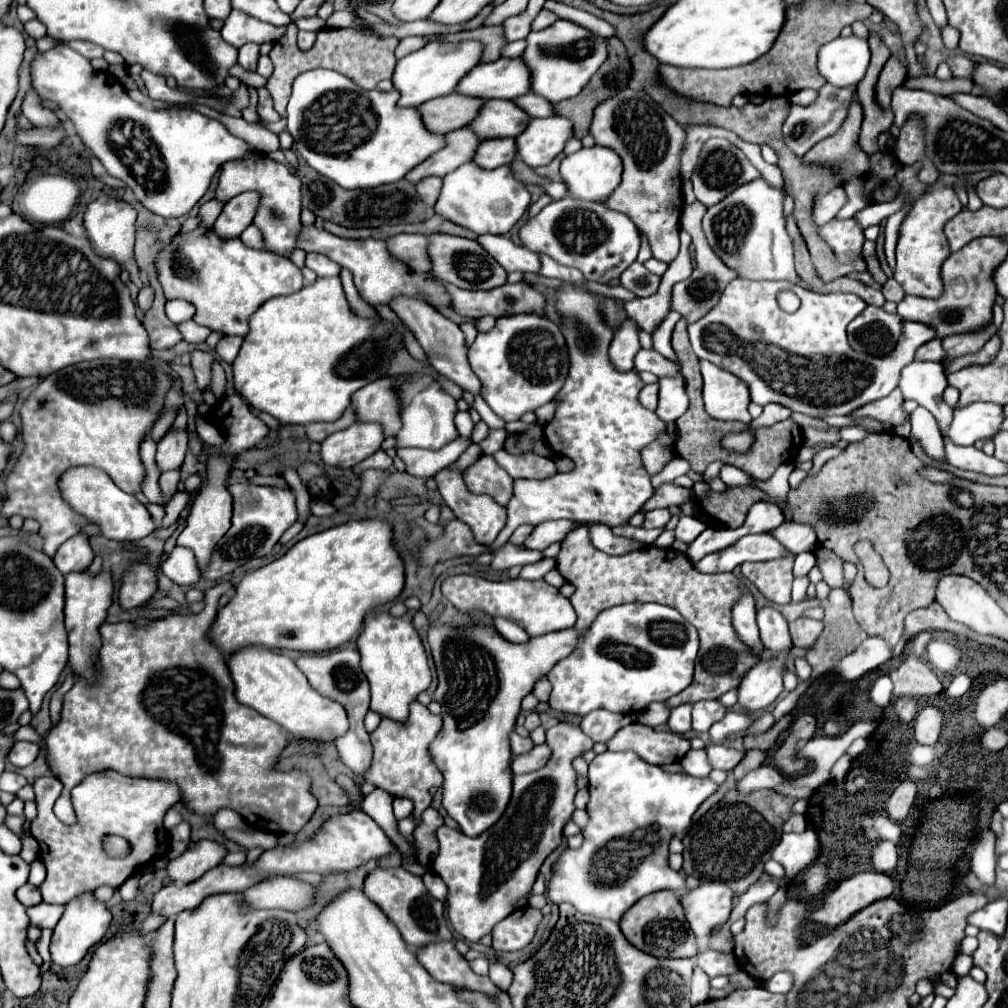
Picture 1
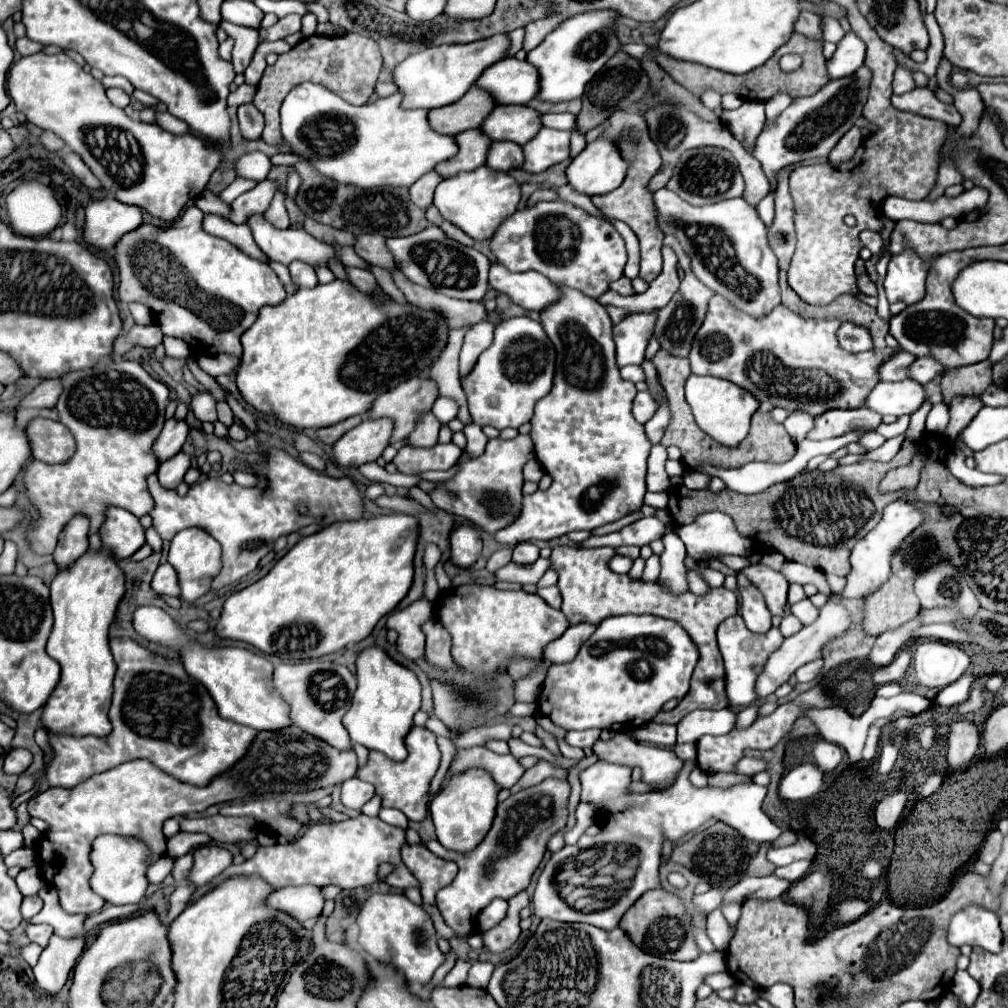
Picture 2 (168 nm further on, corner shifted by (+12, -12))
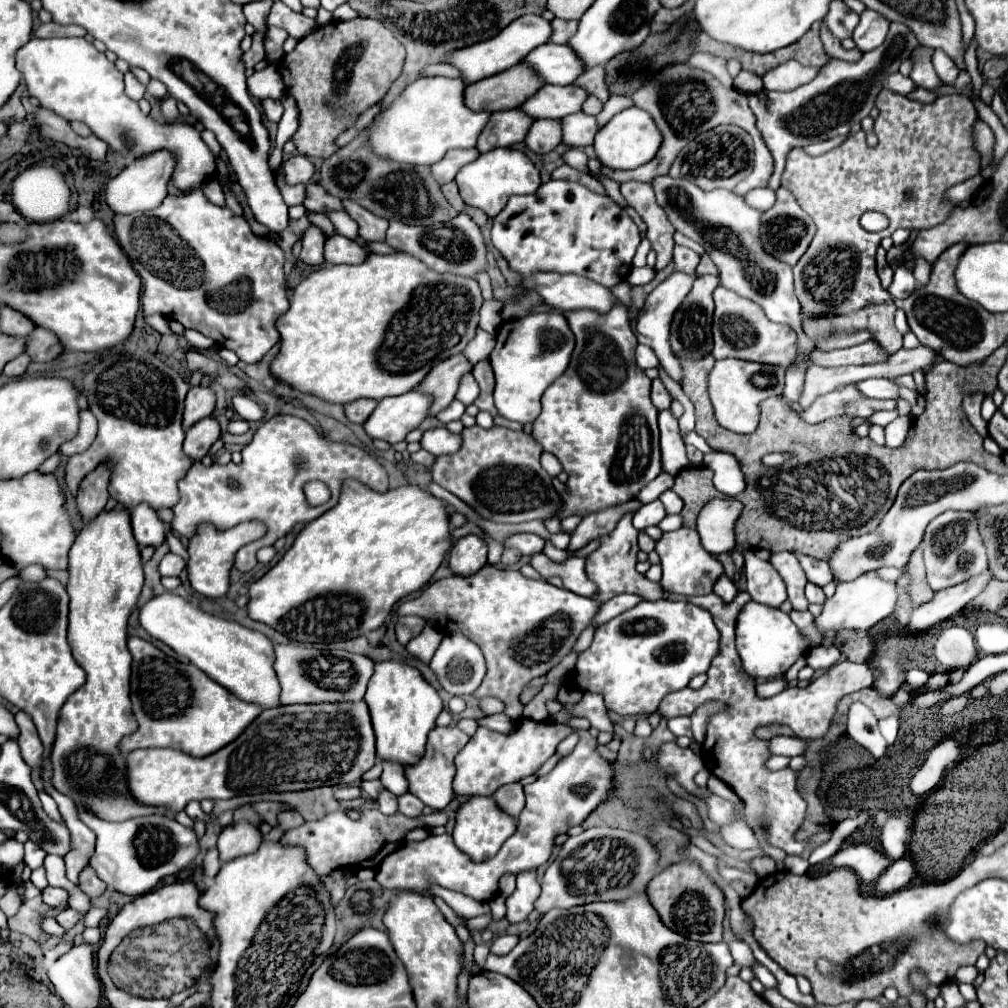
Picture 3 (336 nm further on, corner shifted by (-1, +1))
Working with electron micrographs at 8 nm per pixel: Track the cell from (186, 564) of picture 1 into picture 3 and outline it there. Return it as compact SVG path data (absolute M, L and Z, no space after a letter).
M166 554L160 562L160 574L162 576L178 576L184 568L184 560L178 554Z

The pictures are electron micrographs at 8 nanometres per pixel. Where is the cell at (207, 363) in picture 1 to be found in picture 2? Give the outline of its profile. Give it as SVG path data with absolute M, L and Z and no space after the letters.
M201 391L197 395L191 397L191 403L189 403L189 409L195 413L195 417L199 421L215 421L217 419L217 413L215 413L215 399L207 393L207 391Z

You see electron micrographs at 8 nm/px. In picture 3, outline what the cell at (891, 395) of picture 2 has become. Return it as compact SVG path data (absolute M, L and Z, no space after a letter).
M870 378L864 382L858 382L856 388L866 396L866 398L898 398L898 386L892 380L884 380L884 378Z

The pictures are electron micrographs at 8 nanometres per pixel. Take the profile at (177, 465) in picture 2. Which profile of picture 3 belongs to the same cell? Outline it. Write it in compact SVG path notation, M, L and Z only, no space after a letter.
M208 416L198 420L194 426L190 426L186 430L186 440L184 440L184 452L194 458L194 460L202 460L210 446L220 438L220 424L216 418Z

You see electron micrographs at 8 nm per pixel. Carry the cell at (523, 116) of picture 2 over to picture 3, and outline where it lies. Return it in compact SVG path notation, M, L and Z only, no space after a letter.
M546 84L532 98L522 104L522 110L540 120L540 118L564 118L568 114L576 114L582 110L582 102L586 102L588 92L580 86L554 86Z

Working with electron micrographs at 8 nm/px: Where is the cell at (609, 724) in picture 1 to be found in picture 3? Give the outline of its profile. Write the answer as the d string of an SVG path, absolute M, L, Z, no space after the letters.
M570 734L566 740L562 740L562 742L558 744L558 750L556 750L556 754L558 754L560 758L568 756L568 754L574 750L576 742L578 742L578 734Z

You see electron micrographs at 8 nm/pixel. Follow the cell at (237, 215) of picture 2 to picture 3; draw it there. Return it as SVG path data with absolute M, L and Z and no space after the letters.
M298 154L298 156L290 156L288 162L284 162L284 172L286 172L284 176L288 184L298 184L298 182L306 184L312 180L316 168L306 156Z

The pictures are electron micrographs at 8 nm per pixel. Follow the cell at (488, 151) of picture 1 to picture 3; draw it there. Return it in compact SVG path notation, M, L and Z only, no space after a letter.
M536 120L524 140L532 152L546 154L562 142L562 122L560 120Z

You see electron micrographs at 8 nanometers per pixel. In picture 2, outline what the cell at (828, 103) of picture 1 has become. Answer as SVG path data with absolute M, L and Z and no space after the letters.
M861 67L849 77L829 81L815 95L793 99L793 103L779 115L777 123L773 127L765 127L765 131L761 131L761 135L757 137L753 157L761 161L765 175L773 177L777 171L797 161L827 157L829 151L835 147L835 143L861 117L863 105L867 101L869 79L871 71L867 67Z

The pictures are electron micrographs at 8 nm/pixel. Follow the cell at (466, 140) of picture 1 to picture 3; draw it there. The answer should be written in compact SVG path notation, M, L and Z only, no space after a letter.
M512 108L512 110L502 110L494 112L490 122L486 124L484 132L478 138L478 150L480 152L490 152L494 148L510 148L514 144L524 142L534 118L526 116L522 108Z

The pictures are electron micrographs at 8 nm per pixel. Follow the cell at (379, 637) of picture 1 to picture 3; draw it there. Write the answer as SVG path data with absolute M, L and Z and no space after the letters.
M388 660L374 666L374 674L368 682L366 704L370 708L372 726L376 732L376 754L380 760L412 766L420 762L426 750L428 732L434 728L438 714L444 710L438 692L422 678L422 674L402 662Z

